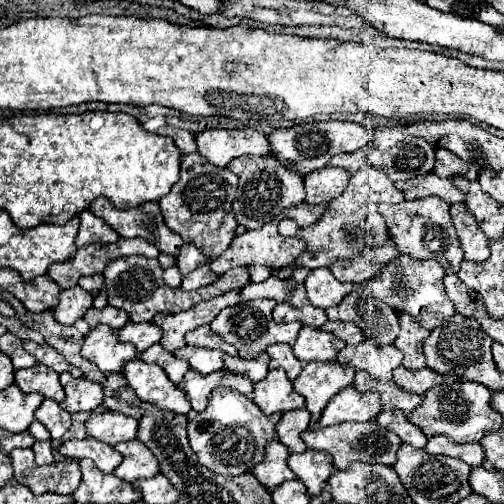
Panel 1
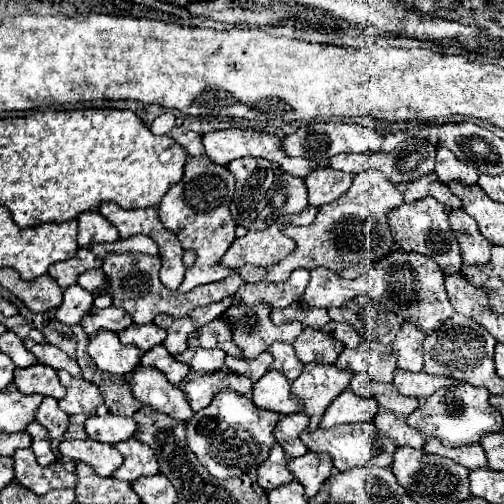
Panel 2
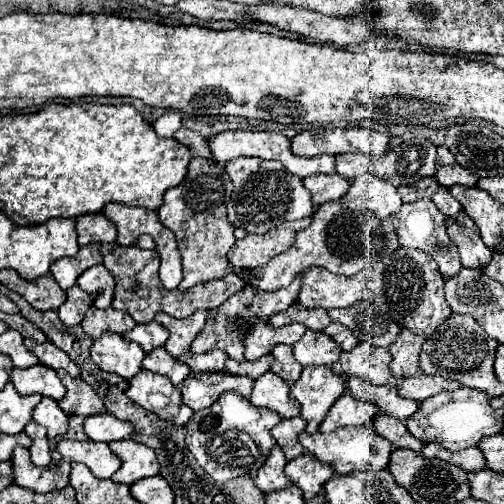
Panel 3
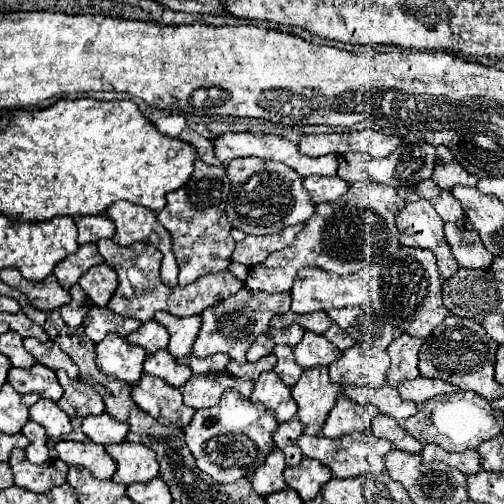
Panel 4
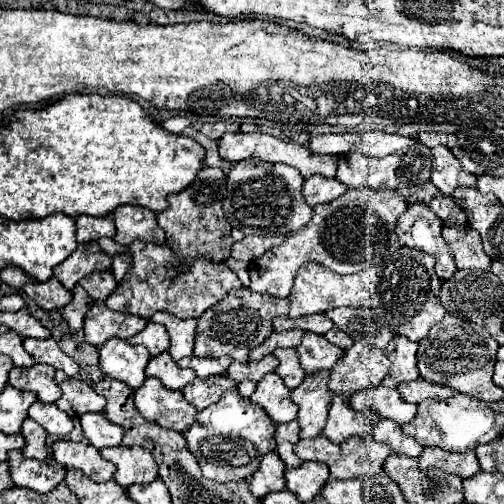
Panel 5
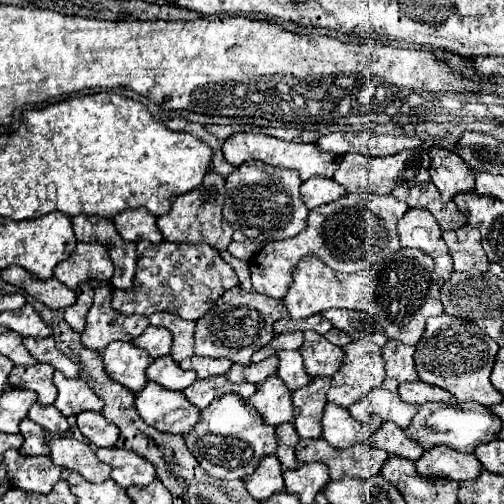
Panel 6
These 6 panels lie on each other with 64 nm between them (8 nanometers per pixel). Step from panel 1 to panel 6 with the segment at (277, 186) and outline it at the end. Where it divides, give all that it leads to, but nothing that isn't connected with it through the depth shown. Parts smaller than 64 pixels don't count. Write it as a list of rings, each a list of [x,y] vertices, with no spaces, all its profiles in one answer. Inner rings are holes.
[[[244,162],[226,178],[224,218],[234,230],[244,232],[248,238],[286,240],[306,228],[308,208],[300,198],[298,172],[288,168],[272,168],[260,162]]]

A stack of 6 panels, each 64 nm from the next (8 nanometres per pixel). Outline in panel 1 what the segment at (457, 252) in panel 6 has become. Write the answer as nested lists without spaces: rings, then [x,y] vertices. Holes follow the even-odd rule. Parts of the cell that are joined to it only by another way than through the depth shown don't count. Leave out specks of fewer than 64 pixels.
[[[464,202],[454,204],[450,214],[452,214],[452,222],[456,226],[458,238],[460,238],[460,246],[464,250],[464,258],[472,260],[472,262],[488,260],[488,256],[490,256],[488,238],[480,230],[476,218],[468,212],[466,204]]]

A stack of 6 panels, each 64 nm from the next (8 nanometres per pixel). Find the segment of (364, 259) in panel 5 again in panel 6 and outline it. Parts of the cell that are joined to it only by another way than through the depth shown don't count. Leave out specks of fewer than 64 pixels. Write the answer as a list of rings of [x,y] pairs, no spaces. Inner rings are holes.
[[[368,192],[346,194],[336,202],[310,210],[308,226],[300,234],[288,240],[270,242],[262,252],[258,252],[250,260],[252,288],[272,298],[284,298],[290,288],[292,272],[298,260],[308,254],[324,260],[324,264],[330,266],[332,270],[346,272],[346,274],[360,272],[380,262],[388,254],[394,254],[400,250],[400,238],[396,232],[396,224],[406,214],[406,210],[408,210],[408,204],[394,198],[392,194],[368,196]]]

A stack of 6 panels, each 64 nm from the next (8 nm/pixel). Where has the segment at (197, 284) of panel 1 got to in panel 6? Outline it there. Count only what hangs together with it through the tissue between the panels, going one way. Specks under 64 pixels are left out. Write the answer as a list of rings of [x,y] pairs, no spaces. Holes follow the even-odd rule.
[[[208,172],[200,184],[200,188],[194,188],[186,194],[174,196],[172,208],[168,214],[158,218],[158,228],[164,234],[164,240],[174,244],[208,244],[216,248],[218,252],[226,250],[232,242],[232,226],[222,216],[222,204],[224,204],[224,178],[216,172]]]

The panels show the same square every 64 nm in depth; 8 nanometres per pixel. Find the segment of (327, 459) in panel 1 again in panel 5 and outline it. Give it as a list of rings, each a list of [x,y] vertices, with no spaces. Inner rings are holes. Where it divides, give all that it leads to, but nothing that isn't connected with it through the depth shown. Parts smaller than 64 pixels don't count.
[[[302,462],[302,466],[286,470],[284,476],[288,490],[292,490],[302,502],[312,502],[328,482],[330,470],[322,462]]]

